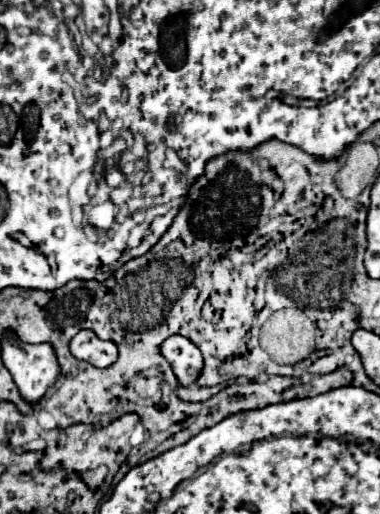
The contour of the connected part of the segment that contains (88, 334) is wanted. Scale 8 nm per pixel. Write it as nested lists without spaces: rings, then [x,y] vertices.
[[[80,330],[72,338],[70,348],[78,360],[90,362],[92,366],[98,366],[98,368],[106,368],[106,366],[114,364],[118,358],[116,344],[100,340],[92,330]]]

